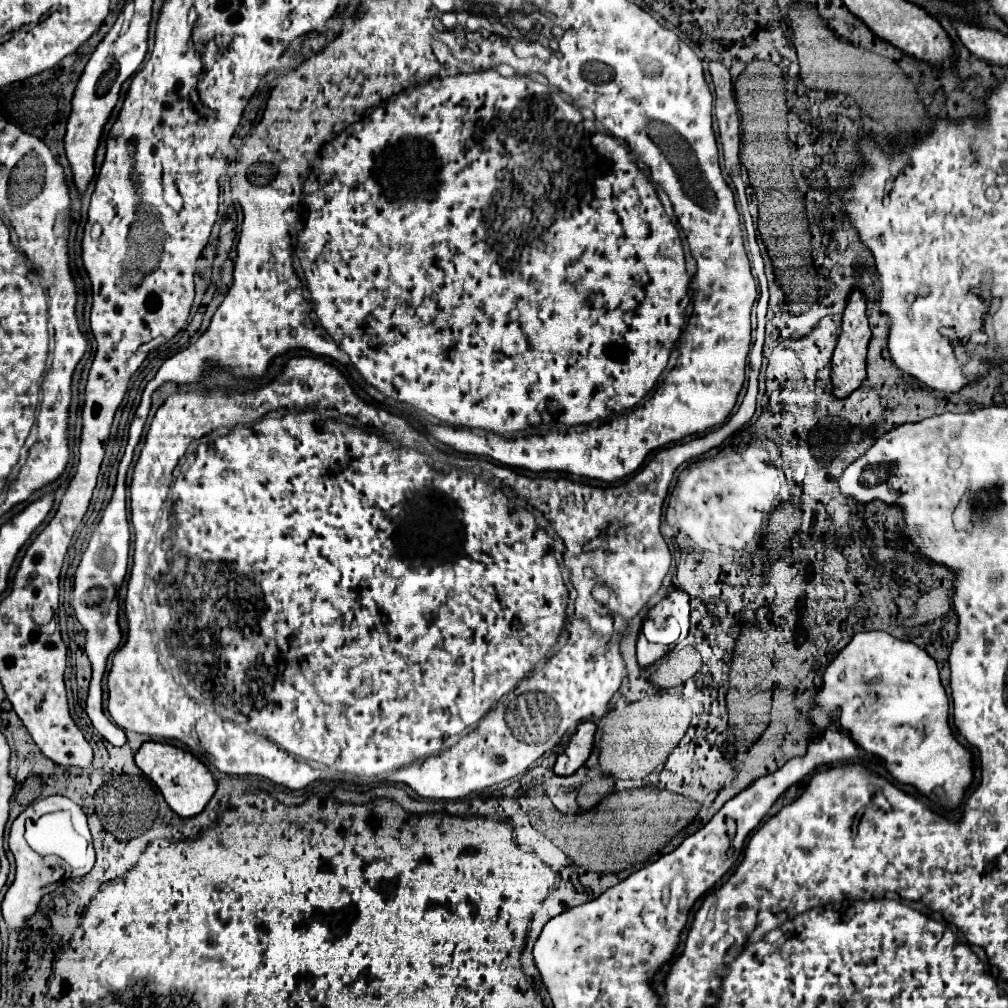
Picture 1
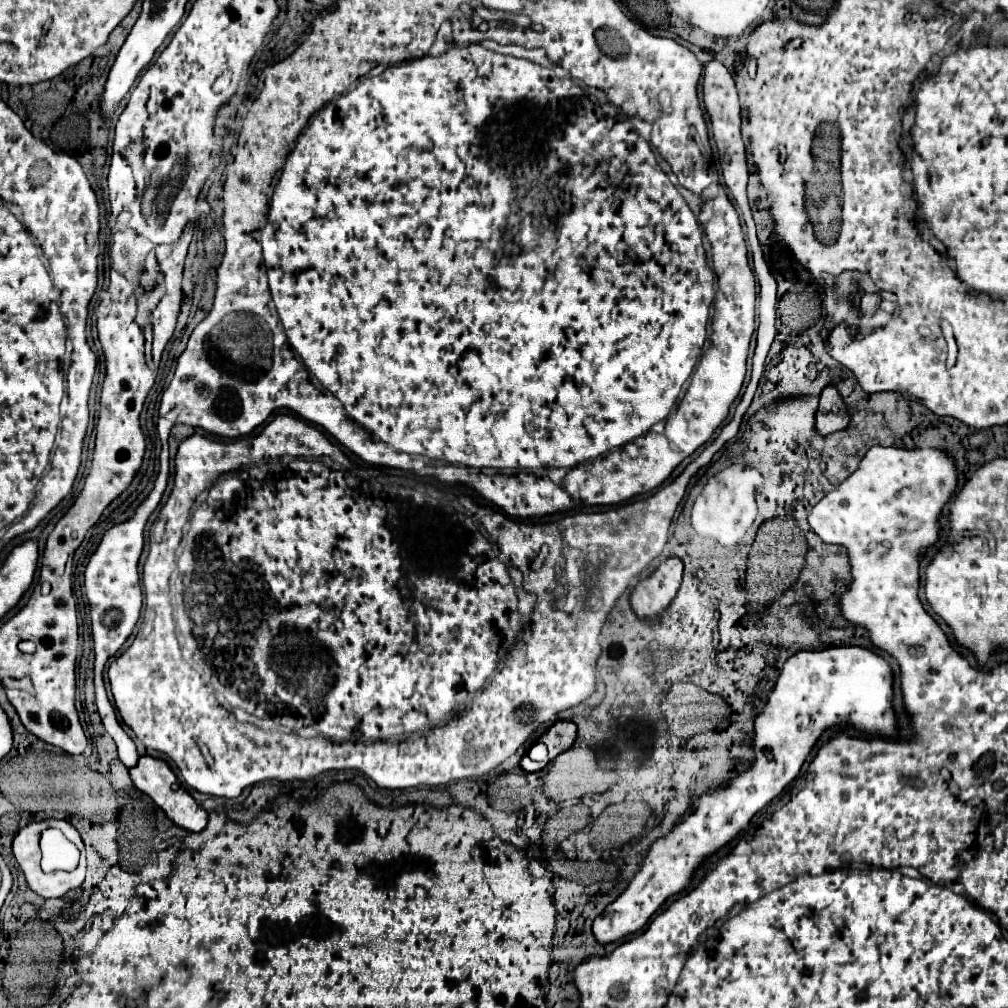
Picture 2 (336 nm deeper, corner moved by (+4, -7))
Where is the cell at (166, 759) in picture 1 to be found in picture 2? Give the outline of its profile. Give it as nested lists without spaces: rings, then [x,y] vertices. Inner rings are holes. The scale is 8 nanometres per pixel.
[[[142,756],[142,758],[138,760],[138,764],[130,768],[130,776],[132,776],[134,786],[136,786],[140,792],[148,794],[148,796],[166,812],[166,816],[168,816],[176,826],[180,826],[180,828],[184,828],[184,830],[190,830],[190,832],[202,832],[202,830],[206,828],[206,824],[208,824],[208,814],[206,814],[206,810],[204,810],[202,806],[198,806],[198,802],[196,802],[196,800],[188,794],[188,790],[178,782],[176,774],[170,770],[170,766],[168,766],[164,760],[152,758],[152,756]]]

